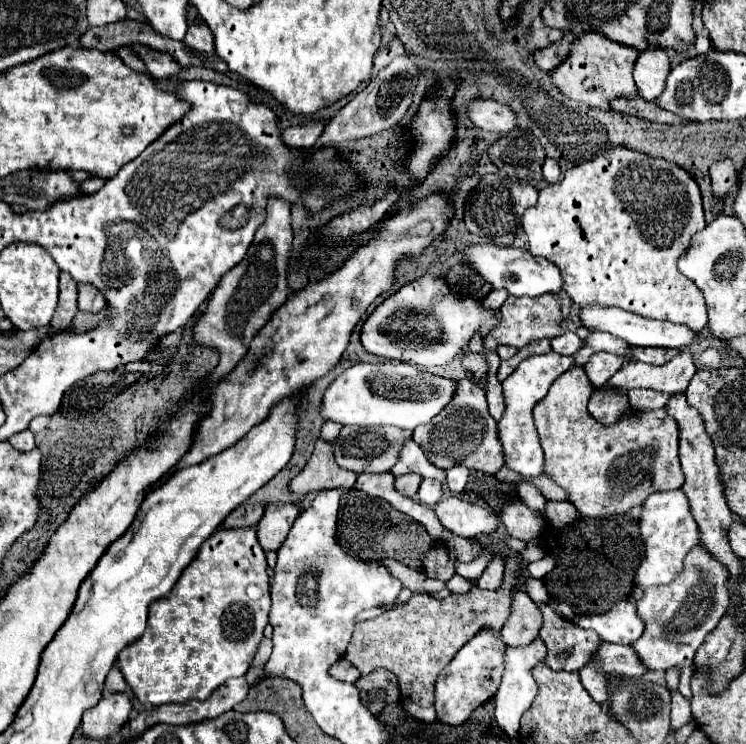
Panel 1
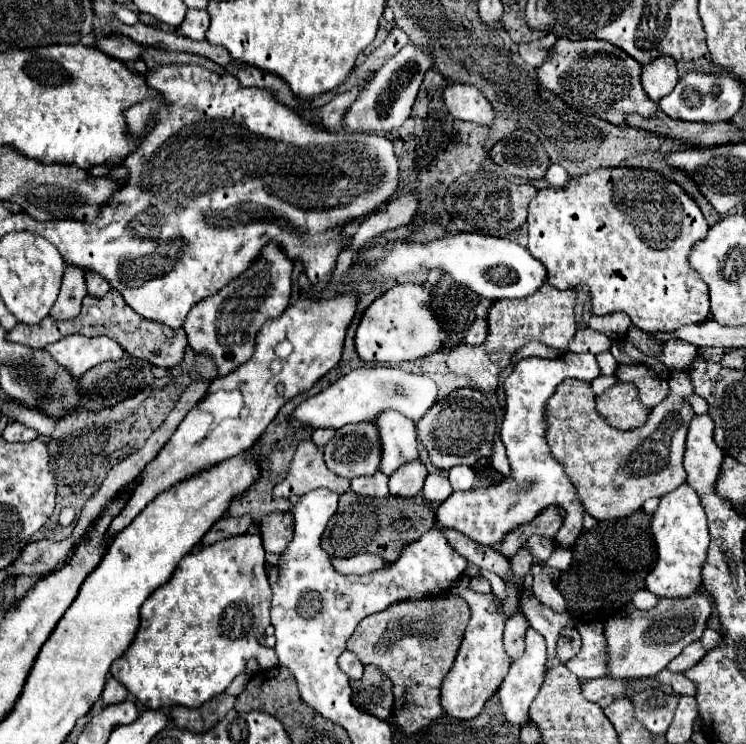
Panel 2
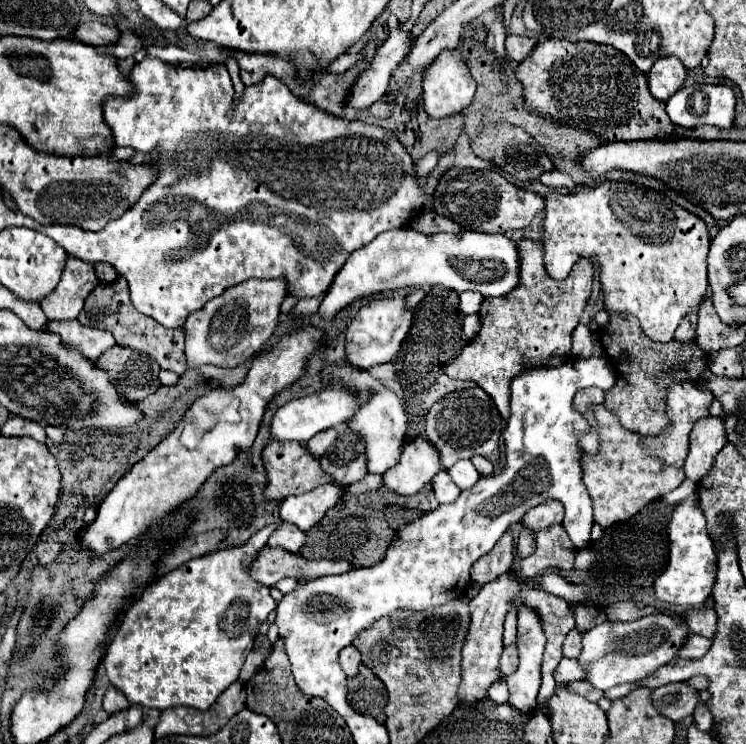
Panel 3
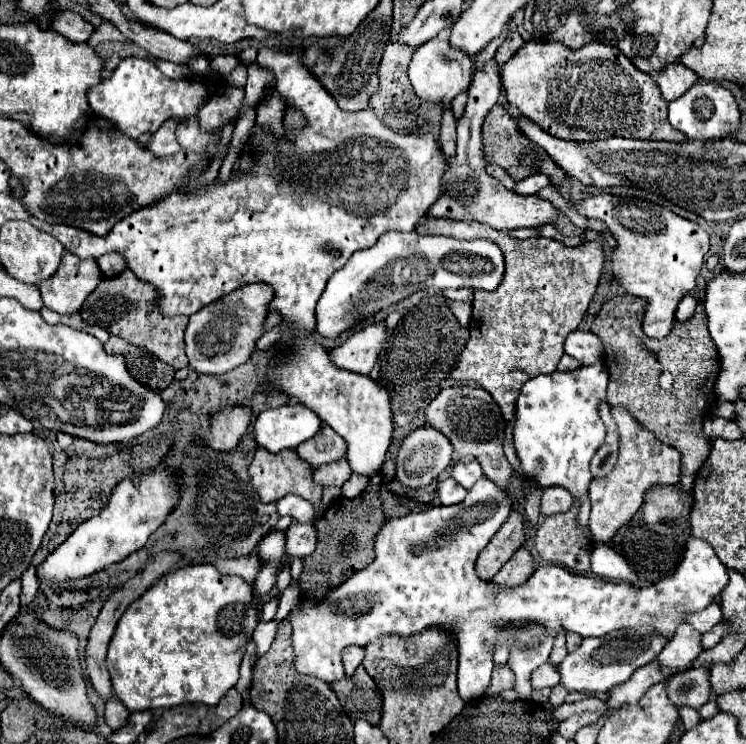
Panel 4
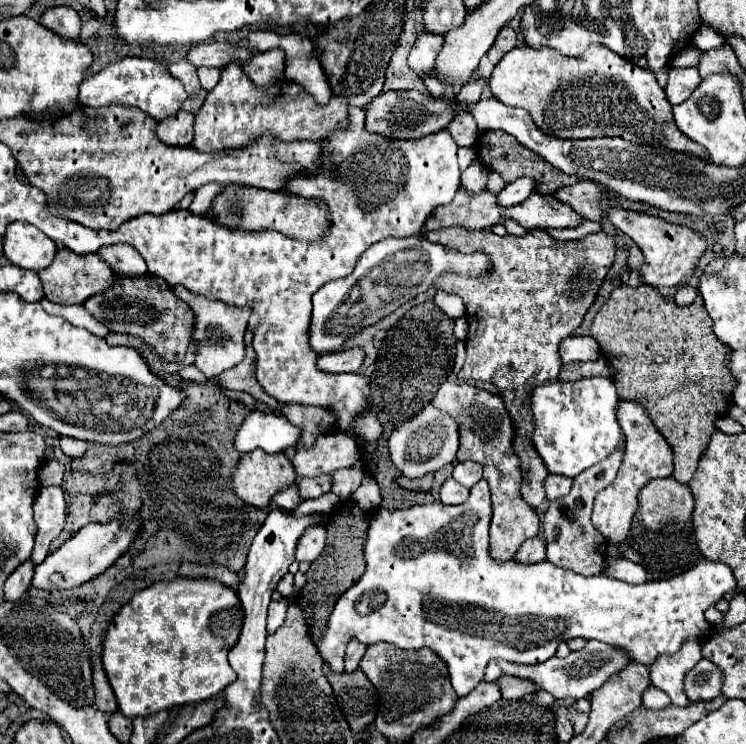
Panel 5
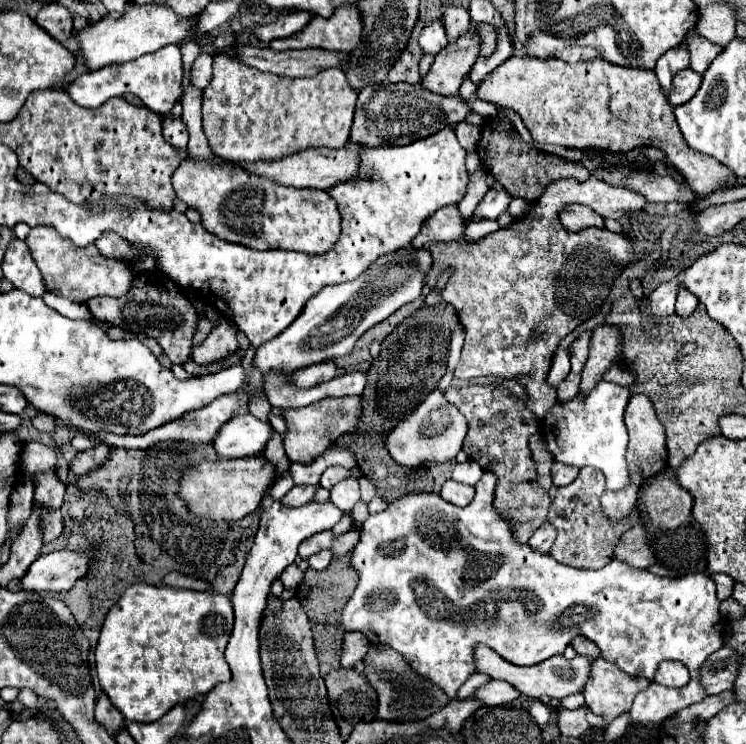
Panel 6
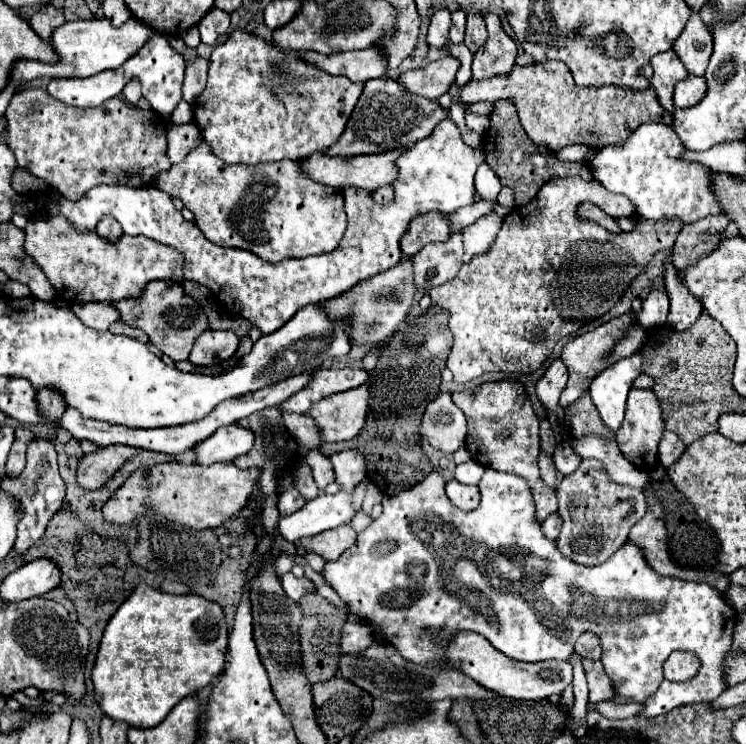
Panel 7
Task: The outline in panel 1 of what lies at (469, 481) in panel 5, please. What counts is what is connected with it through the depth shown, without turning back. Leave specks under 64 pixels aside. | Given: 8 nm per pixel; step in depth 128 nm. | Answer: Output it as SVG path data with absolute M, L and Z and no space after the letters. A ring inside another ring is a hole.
M454 466L450 470L446 470L446 486L452 494L458 494L466 488L468 482L468 468L464 466Z

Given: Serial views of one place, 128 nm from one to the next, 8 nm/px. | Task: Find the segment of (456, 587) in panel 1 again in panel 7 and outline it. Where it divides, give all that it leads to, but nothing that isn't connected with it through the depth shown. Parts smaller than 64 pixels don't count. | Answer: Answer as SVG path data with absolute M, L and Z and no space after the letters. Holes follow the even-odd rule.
M554 512L552 516L548 516L544 522L542 522L542 532L548 536L548 538L558 538L558 532L560 532L560 514Z

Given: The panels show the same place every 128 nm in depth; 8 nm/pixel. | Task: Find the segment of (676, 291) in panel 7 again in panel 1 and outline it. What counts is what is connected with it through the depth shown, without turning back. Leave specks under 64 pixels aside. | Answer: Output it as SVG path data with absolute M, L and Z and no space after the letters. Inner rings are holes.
M632 348L634 358L632 360L640 360L640 362L650 362L650 364L666 364L670 362L674 356L680 354L680 350L676 348Z

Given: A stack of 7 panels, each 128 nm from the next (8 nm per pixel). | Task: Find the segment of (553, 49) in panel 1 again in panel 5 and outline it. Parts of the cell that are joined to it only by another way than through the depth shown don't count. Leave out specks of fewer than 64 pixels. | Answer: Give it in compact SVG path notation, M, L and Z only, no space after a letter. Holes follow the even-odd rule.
M504 26L504 28L500 30L500 36L496 36L496 44L492 44L492 48L488 50L490 62L492 62L492 64L498 64L498 62L502 60L502 56L504 56L506 52L510 52L512 48L516 48L516 46L518 46L518 36L516 36L516 32L514 32L512 28Z

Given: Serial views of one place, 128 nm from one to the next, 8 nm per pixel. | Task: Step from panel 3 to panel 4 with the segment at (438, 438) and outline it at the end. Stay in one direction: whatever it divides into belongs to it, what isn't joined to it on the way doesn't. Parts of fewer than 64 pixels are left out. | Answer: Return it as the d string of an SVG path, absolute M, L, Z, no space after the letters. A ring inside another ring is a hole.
M452 386L444 388L426 408L426 422L444 432L454 446L452 460L462 460L464 456L474 456L488 480L492 480L500 490L508 490L512 478L512 466L504 456L504 420L498 404L484 388L470 386Z

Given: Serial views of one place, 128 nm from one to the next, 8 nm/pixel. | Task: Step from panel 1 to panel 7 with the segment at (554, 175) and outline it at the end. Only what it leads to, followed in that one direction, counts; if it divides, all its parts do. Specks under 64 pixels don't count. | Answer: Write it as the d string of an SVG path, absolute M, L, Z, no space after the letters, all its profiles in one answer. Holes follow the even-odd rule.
M480 200L480 202L474 202L472 206L460 208L460 210L452 212L452 214L448 216L448 220L450 220L450 230L452 230L452 232L456 232L456 230L460 232L460 230L464 230L468 224L476 222L480 216L488 214L490 210L492 210L492 204L486 202L486 200Z

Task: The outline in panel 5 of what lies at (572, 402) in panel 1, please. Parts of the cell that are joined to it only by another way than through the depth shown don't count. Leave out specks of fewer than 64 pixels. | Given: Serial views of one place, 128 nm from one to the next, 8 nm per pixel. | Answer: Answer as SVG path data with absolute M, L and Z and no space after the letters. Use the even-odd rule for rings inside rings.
M622 402L618 406L618 424L626 436L624 460L616 480L596 494L592 524L608 538L608 542L622 542L630 532L632 518L638 508L638 492L654 478L666 478L672 474L672 450L660 432L652 424L648 412L638 402Z

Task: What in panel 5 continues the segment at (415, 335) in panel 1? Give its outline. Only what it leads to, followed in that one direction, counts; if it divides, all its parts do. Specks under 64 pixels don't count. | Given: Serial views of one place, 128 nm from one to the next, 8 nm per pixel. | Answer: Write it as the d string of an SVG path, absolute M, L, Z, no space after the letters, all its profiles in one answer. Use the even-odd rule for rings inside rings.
M360 348L342 350L342 352L328 352L318 356L318 368L328 374L344 374L344 372L358 372L364 360L364 352Z

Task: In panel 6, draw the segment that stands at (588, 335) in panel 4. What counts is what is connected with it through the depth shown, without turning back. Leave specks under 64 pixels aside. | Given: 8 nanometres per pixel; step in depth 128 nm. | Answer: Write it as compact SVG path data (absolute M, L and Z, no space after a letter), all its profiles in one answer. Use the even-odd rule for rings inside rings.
M558 348L558 350L556 350L556 356L554 356L554 360L552 360L552 368L550 368L550 372L548 372L548 378L546 378L548 386L556 388L556 386L568 376L568 372L570 372L568 350L566 350L566 348Z

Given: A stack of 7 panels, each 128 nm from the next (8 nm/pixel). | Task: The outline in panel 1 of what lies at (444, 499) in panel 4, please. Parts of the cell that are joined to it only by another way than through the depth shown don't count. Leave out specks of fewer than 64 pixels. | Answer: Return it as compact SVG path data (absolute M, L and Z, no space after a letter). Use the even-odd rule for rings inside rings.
M422 480L420 484L420 490L418 490L418 500L422 504L428 504L428 506L434 506L436 502L440 502L444 496L444 488L442 484L436 484L436 480Z

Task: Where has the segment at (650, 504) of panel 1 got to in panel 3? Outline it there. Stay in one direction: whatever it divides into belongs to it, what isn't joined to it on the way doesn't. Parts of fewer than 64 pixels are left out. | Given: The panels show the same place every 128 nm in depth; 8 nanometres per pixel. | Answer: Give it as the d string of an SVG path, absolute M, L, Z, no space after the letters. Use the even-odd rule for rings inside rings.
M696 494L676 504L668 522L670 538L670 562L668 568L656 578L654 594L658 600L672 606L700 606L712 594L712 582L716 580L716 552L706 532L706 518L698 506Z

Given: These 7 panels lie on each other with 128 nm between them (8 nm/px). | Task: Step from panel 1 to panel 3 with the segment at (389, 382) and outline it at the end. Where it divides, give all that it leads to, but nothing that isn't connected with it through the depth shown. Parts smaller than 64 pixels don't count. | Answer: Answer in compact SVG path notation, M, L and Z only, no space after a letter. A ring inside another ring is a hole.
M334 386L320 390L316 394L308 394L304 398L290 400L288 404L284 404L282 408L276 410L276 414L270 422L270 440L276 440L276 442L308 442L314 434L318 434L326 428L346 424L358 406L360 406L360 400L354 394L344 392L342 388L334 388Z

